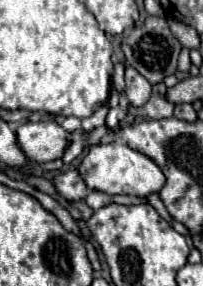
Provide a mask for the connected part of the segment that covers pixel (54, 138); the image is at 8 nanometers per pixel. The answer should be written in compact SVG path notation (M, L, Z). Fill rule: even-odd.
M55 120L25 122L17 128L17 140L31 162L51 162L63 156L71 144L71 132Z

